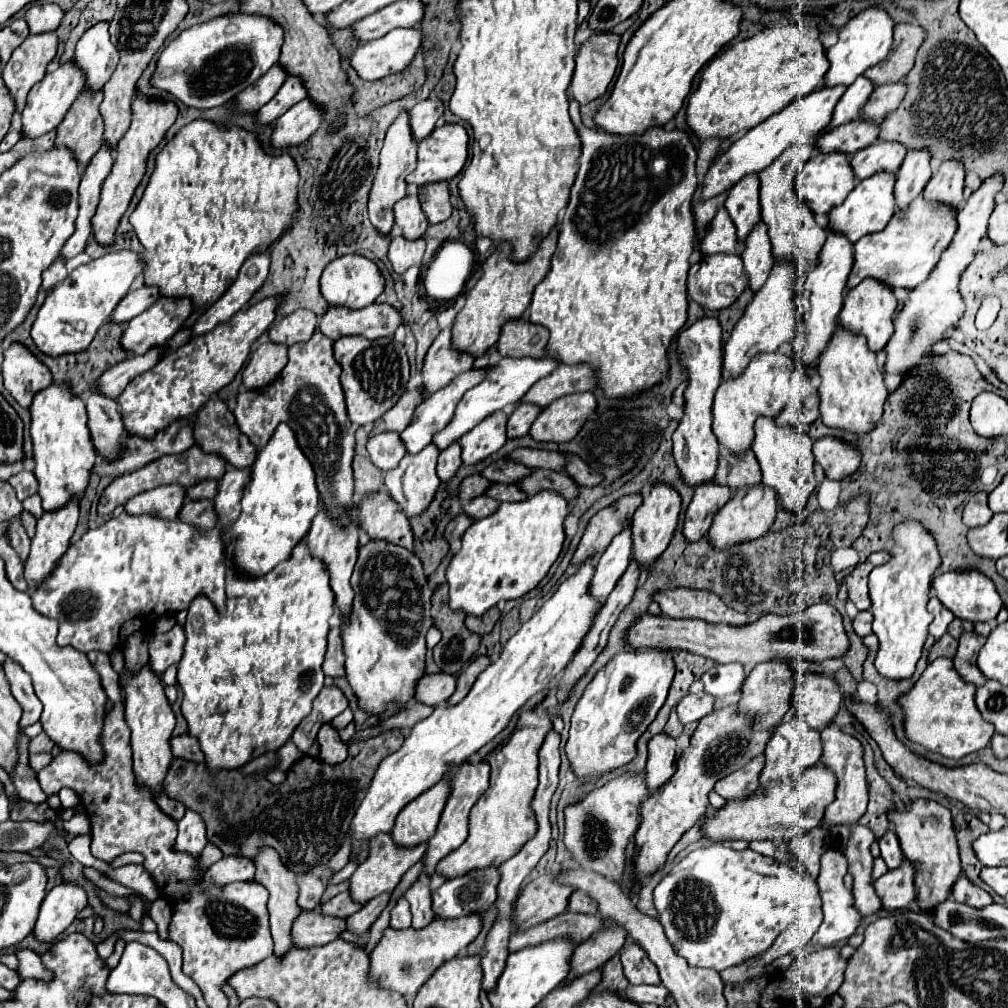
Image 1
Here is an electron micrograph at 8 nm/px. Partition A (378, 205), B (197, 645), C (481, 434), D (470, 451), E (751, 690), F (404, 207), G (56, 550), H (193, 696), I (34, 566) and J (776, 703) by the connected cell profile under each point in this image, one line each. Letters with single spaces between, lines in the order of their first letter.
A
B H
C D
E J
F
G I

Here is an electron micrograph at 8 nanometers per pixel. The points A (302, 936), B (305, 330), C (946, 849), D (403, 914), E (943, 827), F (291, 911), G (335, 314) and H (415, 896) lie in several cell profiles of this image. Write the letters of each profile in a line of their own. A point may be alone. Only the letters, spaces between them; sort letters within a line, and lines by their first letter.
A
B
C E
D
F
G
H

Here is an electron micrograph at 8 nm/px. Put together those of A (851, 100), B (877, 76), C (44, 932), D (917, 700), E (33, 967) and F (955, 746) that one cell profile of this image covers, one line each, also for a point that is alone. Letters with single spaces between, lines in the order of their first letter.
A
B
C
D F
E

